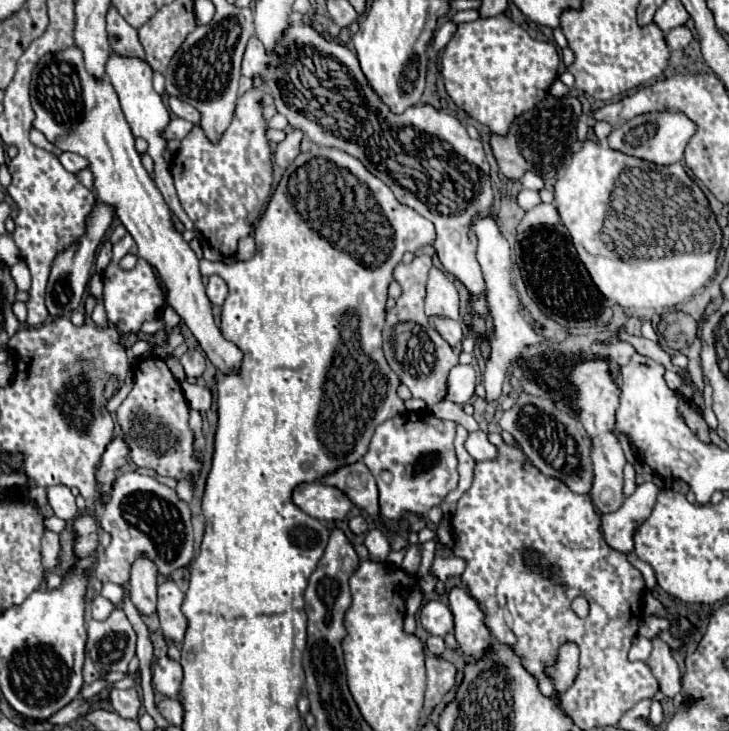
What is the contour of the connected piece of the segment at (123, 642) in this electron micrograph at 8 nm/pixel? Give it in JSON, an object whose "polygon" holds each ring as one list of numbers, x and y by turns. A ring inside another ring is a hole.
{"polygon":[[116,607,108,619,88,621,88,643,86,643,86,663,84,663,84,681,92,683,106,671,128,671,128,663,136,655,136,631,128,621,126,613]]}

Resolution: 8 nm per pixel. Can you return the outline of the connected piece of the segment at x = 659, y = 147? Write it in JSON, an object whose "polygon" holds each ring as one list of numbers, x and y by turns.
{"polygon":[[648,113,648,115,640,115,634,117,630,121,626,121,622,127,612,129,612,133,608,135,608,147,620,153,626,153,630,157,638,157,656,165,672,165,682,161,684,157,684,147,690,141,690,137,694,135,696,127,694,123,690,123,690,119,686,119,686,115,682,113]]}

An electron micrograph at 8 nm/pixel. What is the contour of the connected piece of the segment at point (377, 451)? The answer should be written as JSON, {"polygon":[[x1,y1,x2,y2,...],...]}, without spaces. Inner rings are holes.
{"polygon":[[404,413,398,417,392,417,376,427,376,433,368,445,368,453,364,455,364,465,370,469,370,473,376,477,378,491,380,491,380,513,384,519,400,519,404,511,412,511,418,515,426,515,430,507,440,505,440,501,458,485,458,471,456,471,456,453,454,453,454,423,442,421,430,413],[382,469,390,471,392,477,382,479]]}

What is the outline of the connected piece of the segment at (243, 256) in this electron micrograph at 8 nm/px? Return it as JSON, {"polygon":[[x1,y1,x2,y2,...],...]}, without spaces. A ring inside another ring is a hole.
{"polygon":[[246,237,240,239,235,257,238,261,245,261,252,258,255,251,256,251,255,240,250,237]]}

